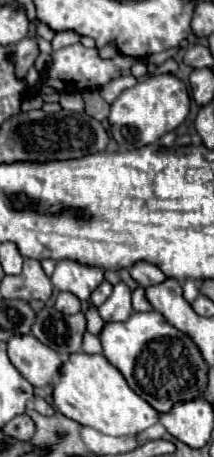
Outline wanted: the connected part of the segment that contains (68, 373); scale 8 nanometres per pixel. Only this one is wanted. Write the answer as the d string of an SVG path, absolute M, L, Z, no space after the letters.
M71 354L71 360L61 366L61 378L53 388L53 400L67 418L109 436L137 436L159 422L159 414L127 386L123 374L119 374L103 354Z

